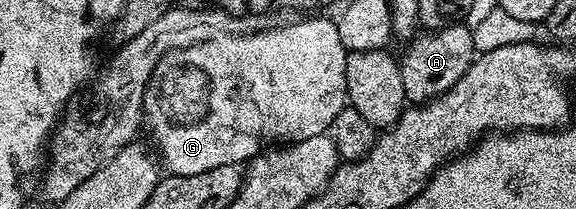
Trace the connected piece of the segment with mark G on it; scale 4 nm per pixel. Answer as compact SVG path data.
M305 16L302 22L294 26L274 25L268 30L261 30L252 34L221 35L206 42L195 42L188 46L179 46L168 50L155 64L155 72L145 85L143 96L143 126L153 137L152 145L155 147L156 157L162 167L166 166L169 174L179 176L195 176L195 172L207 172L211 168L219 168L219 164L242 164L248 163L257 157L266 148L277 143L288 144L290 142L302 142L311 136L319 136L326 133L332 127L333 121L339 116L341 110L346 109L347 95L345 85L347 84L347 51L343 40L339 40L339 25L329 18L313 18L317 16Z

